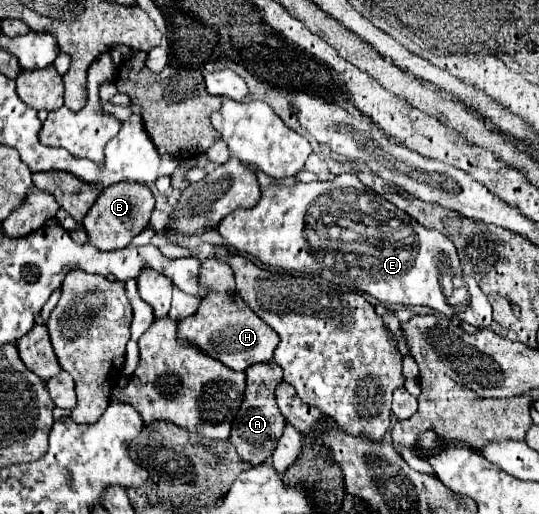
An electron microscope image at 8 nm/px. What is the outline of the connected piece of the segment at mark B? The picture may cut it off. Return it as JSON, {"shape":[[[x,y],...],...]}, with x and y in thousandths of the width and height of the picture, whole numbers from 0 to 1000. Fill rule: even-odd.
{"shape":[[[217,354],[210,362],[199,362],[184,377],[180,393],[161,412],[161,420],[154,424],[154,444],[161,451],[165,475],[173,475],[180,486],[221,486],[239,479],[247,459],[262,455],[273,444],[284,405],[288,405],[288,385],[280,370],[265,358]]]}

